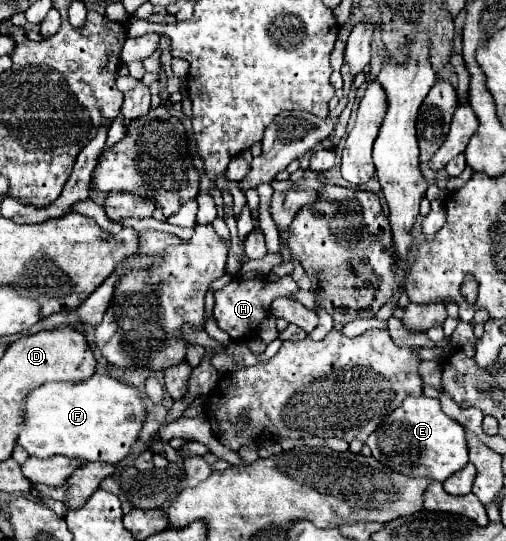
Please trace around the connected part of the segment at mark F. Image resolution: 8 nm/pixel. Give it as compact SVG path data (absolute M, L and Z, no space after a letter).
M95 374L83 382L49 382L33 390L27 398L27 416L23 422L23 430L19 434L17 444L21 444L29 456L49 458L49 456L67 456L67 458L81 458L81 460L101 460L117 466L129 452L131 446L137 442L141 426L145 422L145 404L143 394L135 386L127 386L121 380L115 380L107 374Z

